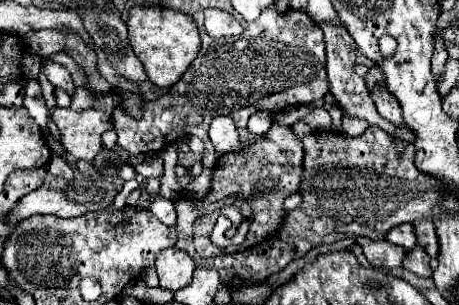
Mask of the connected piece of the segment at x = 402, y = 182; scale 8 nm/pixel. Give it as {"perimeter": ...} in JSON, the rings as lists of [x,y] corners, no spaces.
{"perimeter":[[[369,127],[359,137],[347,137],[337,133],[309,133],[303,139],[305,159],[303,159],[303,181],[301,195],[303,207],[289,211],[281,231],[267,241],[247,251],[233,255],[219,255],[211,259],[201,259],[195,253],[191,229],[177,229],[177,247],[187,251],[197,267],[217,269],[221,283],[237,289],[245,283],[261,283],[271,275],[283,271],[291,261],[303,257],[307,251],[321,244],[332,244],[357,235],[369,239],[385,239],[387,231],[401,223],[413,223],[419,217],[433,219],[441,215],[439,189],[441,181],[423,175],[413,159],[415,147],[407,145],[405,153],[399,157],[395,151],[393,137],[377,127]]]}

